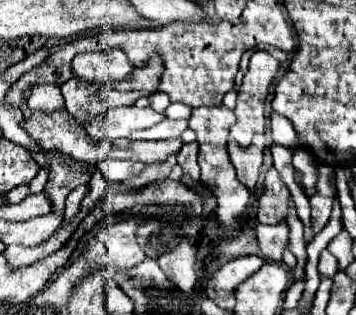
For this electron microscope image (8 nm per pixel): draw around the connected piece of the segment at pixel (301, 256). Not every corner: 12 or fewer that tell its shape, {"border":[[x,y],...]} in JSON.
{"border":[[289,208],[289,250],[297,256],[295,280],[305,276],[307,254],[303,224]]}

